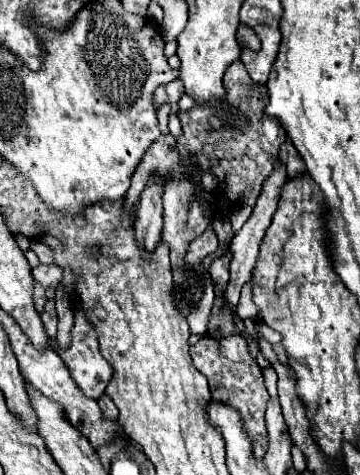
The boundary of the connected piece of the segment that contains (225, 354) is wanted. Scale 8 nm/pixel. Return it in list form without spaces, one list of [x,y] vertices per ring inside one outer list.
[[[229,335],[223,339],[209,339],[203,337],[197,345],[191,347],[191,357],[195,367],[207,377],[209,381],[209,389],[215,401],[223,401],[231,407],[237,407],[243,415],[243,423],[245,423],[245,431],[253,441],[253,451],[255,457],[263,459],[265,451],[267,451],[267,427],[265,427],[265,407],[269,401],[269,393],[265,389],[263,383],[263,375],[259,365],[251,359],[247,343],[241,335]]]

